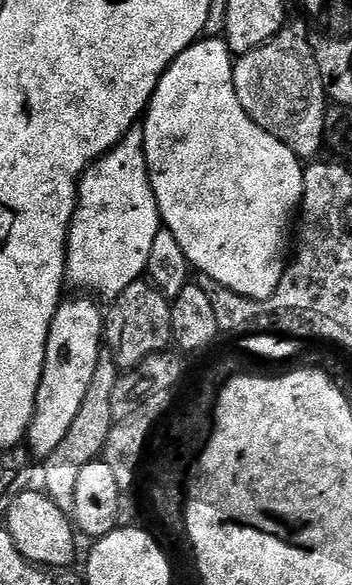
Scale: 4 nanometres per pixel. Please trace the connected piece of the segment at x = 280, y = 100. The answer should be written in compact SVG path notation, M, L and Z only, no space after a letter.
M290 32L277 33L271 41L256 47L256 51L241 54L234 63L234 86L240 99L240 107L244 107L244 111L248 111L250 118L260 127L264 127L268 135L280 139L280 143L287 145L298 158L314 159L321 154L318 152L321 151L322 140L326 137L325 105L328 105L328 98L314 54L314 45L306 42L300 34Z

